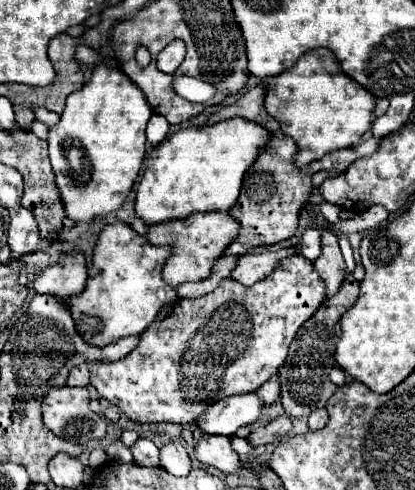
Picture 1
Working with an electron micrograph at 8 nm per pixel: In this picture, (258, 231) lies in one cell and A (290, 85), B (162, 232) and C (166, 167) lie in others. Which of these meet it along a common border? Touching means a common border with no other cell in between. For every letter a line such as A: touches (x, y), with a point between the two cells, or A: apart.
A: touches (296, 150)
B: touches (237, 232)
C: touches (246, 171)

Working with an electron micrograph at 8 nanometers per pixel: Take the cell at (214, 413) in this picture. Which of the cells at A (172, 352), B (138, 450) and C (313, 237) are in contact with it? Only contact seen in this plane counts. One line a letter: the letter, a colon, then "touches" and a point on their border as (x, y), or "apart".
A: touches (219, 400)
B: apart
C: apart

